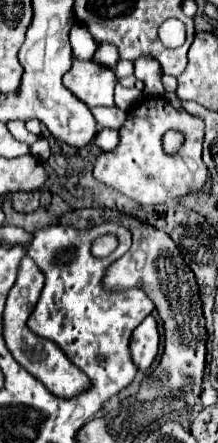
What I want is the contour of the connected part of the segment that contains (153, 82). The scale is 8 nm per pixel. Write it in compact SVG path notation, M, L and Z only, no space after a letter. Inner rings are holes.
M139 58L137 62L133 62L135 66L135 78L145 82L145 96L163 96L165 90L161 86L161 70L159 64L153 62L153 58Z

